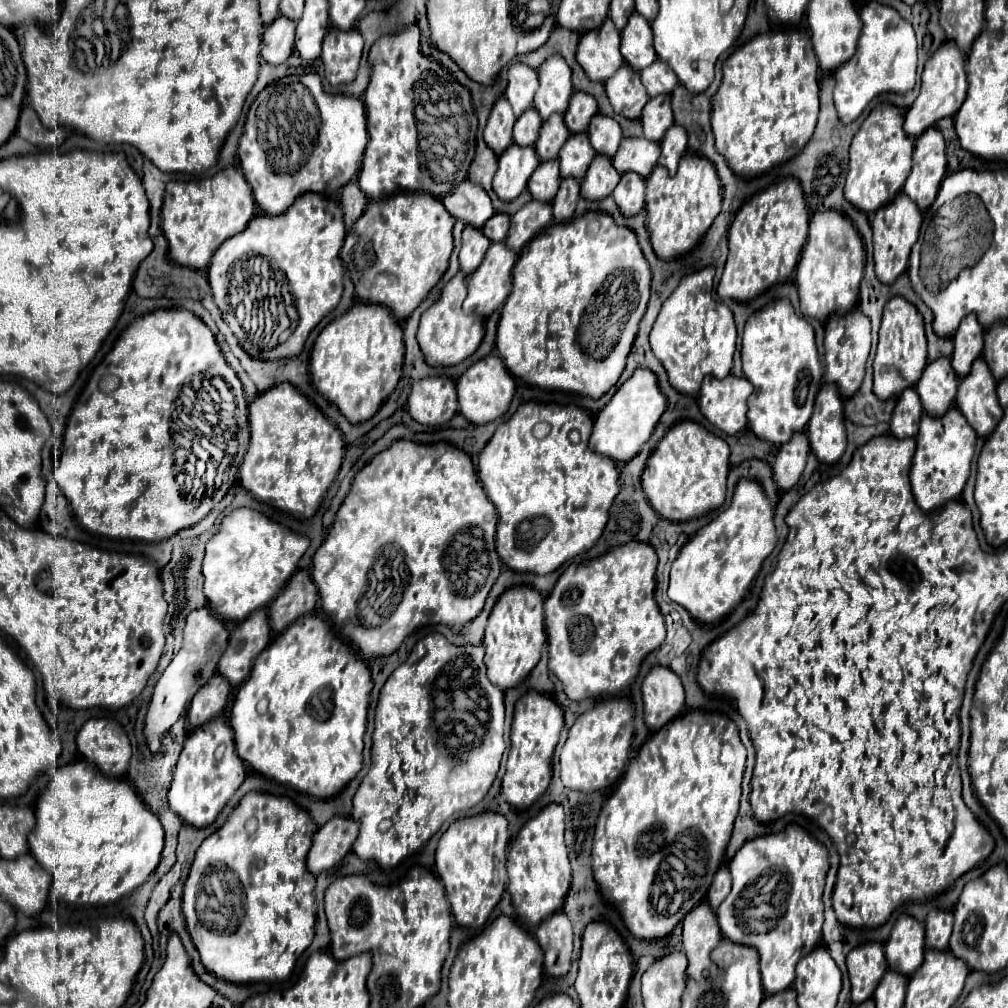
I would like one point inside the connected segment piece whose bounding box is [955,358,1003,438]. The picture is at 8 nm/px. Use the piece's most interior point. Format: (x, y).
(976, 398)

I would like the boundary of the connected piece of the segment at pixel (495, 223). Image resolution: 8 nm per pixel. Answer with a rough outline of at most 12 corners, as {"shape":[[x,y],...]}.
{"shape":[[493,214],[481,230],[491,242],[503,242],[507,214]]}

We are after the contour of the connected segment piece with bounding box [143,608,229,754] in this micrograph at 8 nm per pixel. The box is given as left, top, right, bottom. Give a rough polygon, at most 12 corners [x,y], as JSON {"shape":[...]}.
{"shape":[[209,608],[187,616],[183,646],[155,684],[143,734],[153,754],[229,642]]}

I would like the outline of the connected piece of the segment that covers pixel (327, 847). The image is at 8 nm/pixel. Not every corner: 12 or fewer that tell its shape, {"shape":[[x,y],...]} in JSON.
{"shape":[[335,816],[315,832],[307,870],[333,868],[359,836],[353,818]]}

